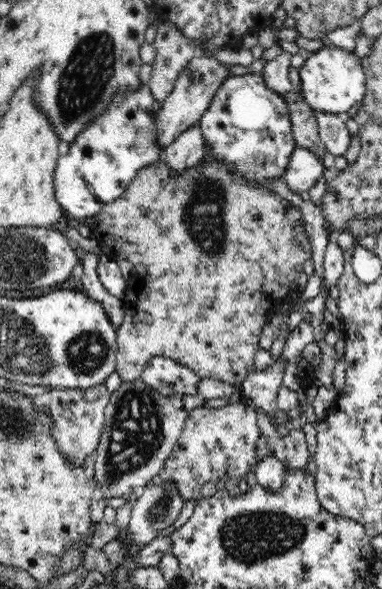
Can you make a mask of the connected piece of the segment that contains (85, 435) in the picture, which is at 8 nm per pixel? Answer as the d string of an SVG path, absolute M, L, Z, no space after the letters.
M105 384L93 385L87 389L53 389L50 392L50 414L54 415L53 438L57 442L61 453L68 457L69 461L81 465L95 449L98 448L100 436L103 432L105 408L110 400L110 392Z

